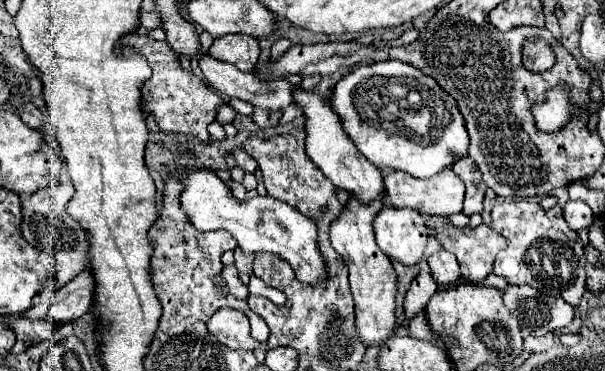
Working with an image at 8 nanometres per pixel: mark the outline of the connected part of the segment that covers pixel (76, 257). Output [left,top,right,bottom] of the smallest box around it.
[21,180,89,320]

